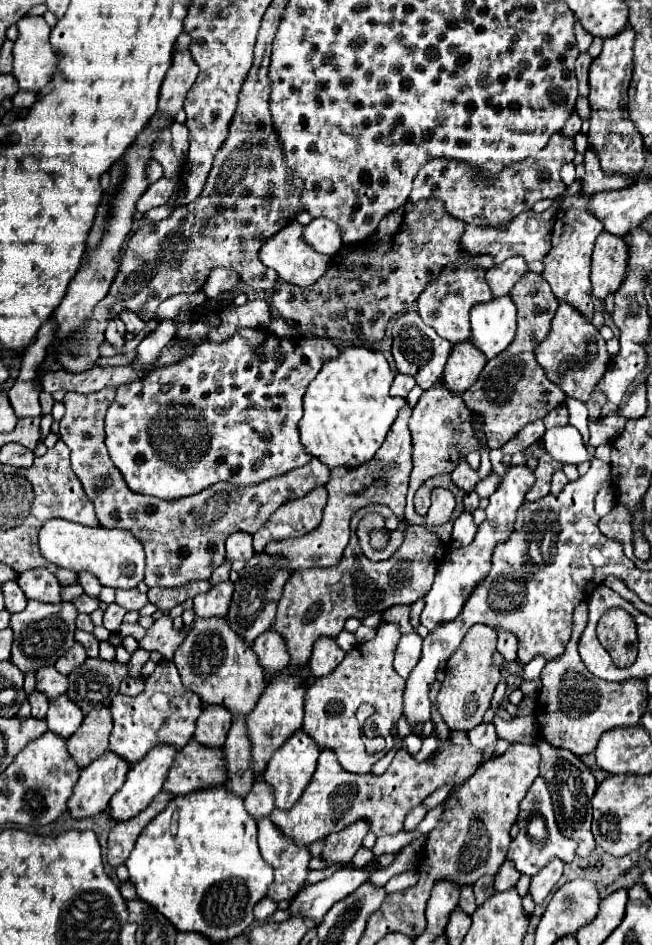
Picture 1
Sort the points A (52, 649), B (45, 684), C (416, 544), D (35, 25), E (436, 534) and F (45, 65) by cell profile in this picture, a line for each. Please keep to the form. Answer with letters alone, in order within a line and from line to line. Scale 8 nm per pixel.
A
B
C E
D F

